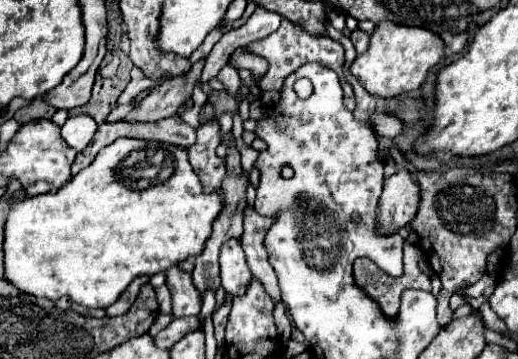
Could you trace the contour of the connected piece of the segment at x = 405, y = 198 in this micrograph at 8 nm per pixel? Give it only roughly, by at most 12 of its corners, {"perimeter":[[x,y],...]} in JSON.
{"perimeter":[[408,171],[384,179],[378,233],[392,235],[416,215],[420,189]]}

